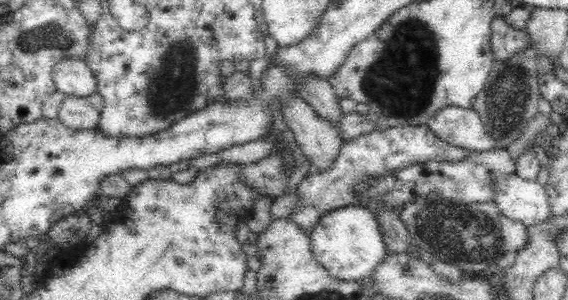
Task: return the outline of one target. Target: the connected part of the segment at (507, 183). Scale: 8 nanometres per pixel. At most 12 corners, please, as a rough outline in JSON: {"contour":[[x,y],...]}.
{"contour":[[517,174],[495,182],[490,202],[523,226],[552,217],[545,185]]}

